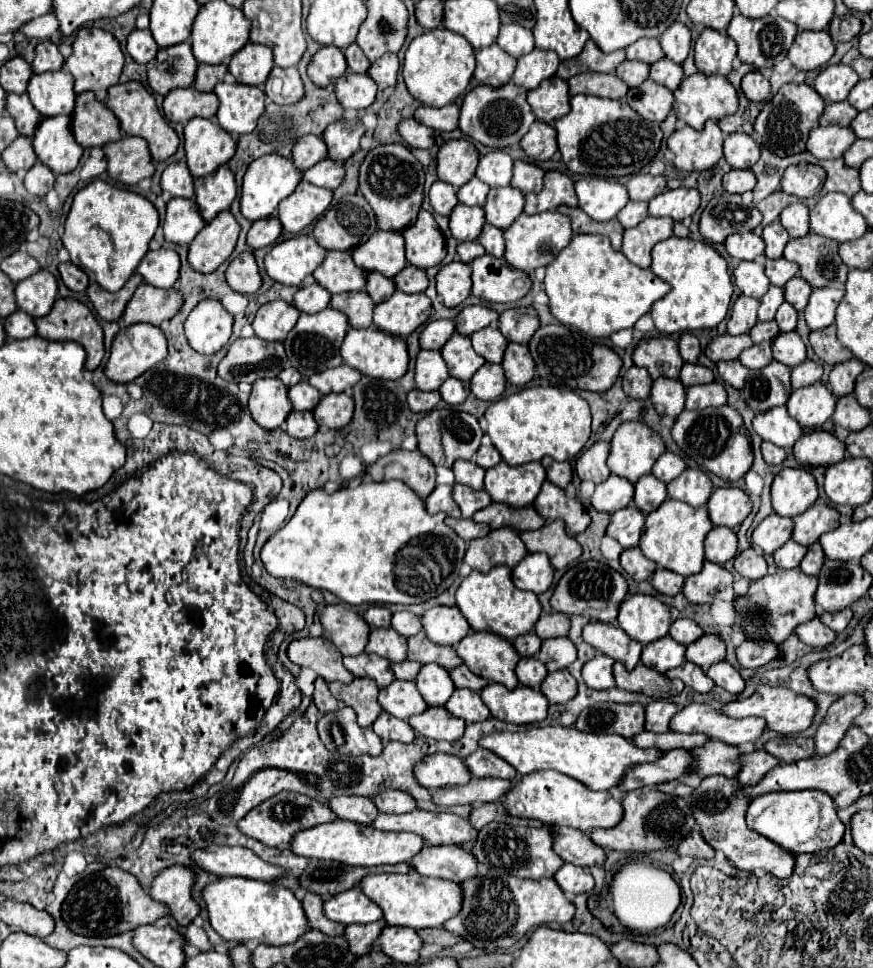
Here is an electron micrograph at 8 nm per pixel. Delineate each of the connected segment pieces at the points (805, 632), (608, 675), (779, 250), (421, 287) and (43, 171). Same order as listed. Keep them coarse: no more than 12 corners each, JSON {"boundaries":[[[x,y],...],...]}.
{"boundaries":[[[819,618],[797,626],[795,634],[811,648],[827,648],[835,640]],[[599,654],[583,666],[593,690],[615,686],[613,658]],[[779,222],[765,226],[765,256],[777,260],[789,242]],[[407,264],[393,278],[397,290],[427,290],[425,270]],[[41,162],[25,176],[31,196],[45,196],[55,174]]]}

